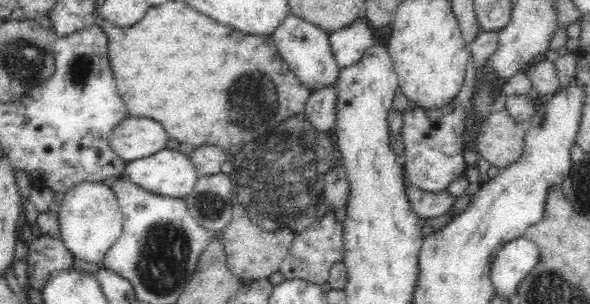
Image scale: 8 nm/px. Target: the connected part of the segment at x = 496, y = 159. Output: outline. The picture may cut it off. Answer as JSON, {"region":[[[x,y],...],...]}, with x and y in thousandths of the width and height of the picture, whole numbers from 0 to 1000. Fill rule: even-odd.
{"region":[[[853,352],[832,365],[814,408],[808,497],[831,546],[853,553],[885,510],[893,408],[876,401]]]}

